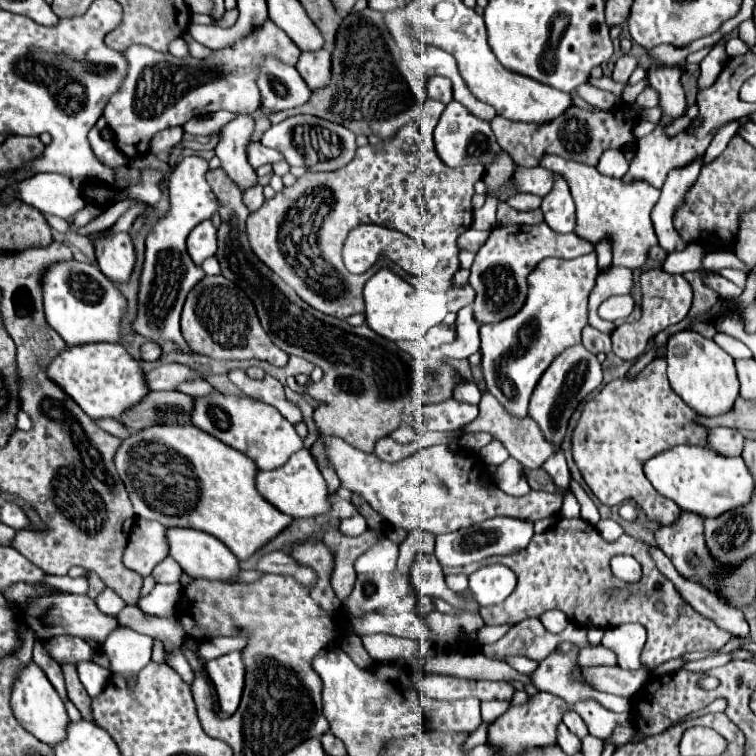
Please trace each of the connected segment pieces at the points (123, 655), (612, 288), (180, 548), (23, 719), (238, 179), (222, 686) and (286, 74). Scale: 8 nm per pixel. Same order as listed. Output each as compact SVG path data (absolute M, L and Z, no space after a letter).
M119 625L105 639L103 651L111 661L111 671L129 677L129 683L133 683L137 673L151 661L151 647L153 639L149 635Z
M609 267L609 273L599 273L597 275L597 283L589 295L589 325L599 329L601 333L611 333L615 329L613 323L603 321L597 315L597 307L613 297L613 295L625 295L633 291L633 273L629 269L617 269L617 267Z
M169 527L165 531L167 543L169 543L169 555L181 565L185 573L197 579L209 579L209 581L227 581L229 577L239 573L237 557L213 535L195 531L195 529L181 529L181 527Z
M27 663L15 677L13 689L11 689L11 709L15 719L23 729L33 733L39 741L55 745L55 741L61 741L61 735L65 735L65 725L69 723L67 711L63 707L61 697L49 683L47 675L39 669L37 663Z
M237 115L235 121L227 123L219 133L219 143L215 147L215 155L221 161L221 169L229 175L229 179L241 189L247 191L249 187L257 185L257 173L249 165L245 157L245 149L249 137L253 133L253 117L251 115Z
M233 651L219 659L207 661L205 671L215 685L221 711L225 715L233 715L239 707L245 685L245 663L241 659L241 653Z
M267 55L261 61L257 87L261 91L261 111L265 115L299 107L311 97L309 87L301 81L297 69L281 63L273 55Z

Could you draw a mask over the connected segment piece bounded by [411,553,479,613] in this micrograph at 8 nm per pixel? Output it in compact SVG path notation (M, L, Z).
M419 553L419 555L415 557L413 571L411 571L411 583L413 583L413 587L415 587L421 595L439 597L439 599L451 603L453 607L479 613L479 605L471 603L469 599L457 597L457 595L447 587L443 569L441 569L441 565L435 561L435 557L433 557L431 553Z

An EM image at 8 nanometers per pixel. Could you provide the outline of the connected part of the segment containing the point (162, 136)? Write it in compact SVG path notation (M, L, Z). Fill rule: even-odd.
M177 127L177 129L165 129L161 133L157 133L157 137L153 137L150 143L149 152L156 154L166 148L173 146L181 141L183 137L183 129Z

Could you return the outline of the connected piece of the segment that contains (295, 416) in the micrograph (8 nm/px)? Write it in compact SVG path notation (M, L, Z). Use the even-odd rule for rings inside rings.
M235 369L229 373L229 379L251 399L257 399L257 401L263 401L267 405L273 405L289 423L297 425L303 421L303 415L299 411L297 405L293 405L291 401L287 401L285 397L285 391L283 391L283 385L271 377L271 375L265 375L261 381L257 379L249 379L245 377L245 371L243 369Z

